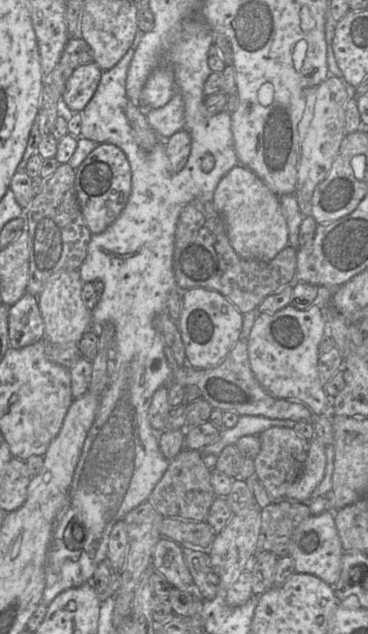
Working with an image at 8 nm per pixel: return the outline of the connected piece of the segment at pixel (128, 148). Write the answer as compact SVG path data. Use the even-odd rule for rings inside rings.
M137 29L136 35L135 35L135 38L133 40L131 47L128 49L126 54L121 58L121 60L114 67L112 67L110 70L102 72L102 77L100 79L99 85L96 89L93 97L91 98L89 103L86 105L86 107L80 112L81 113L81 121L82 121L82 128L81 128L81 135L80 136L83 138L92 140L92 141L96 142L97 144L110 143L110 144L114 144L114 145L118 146L125 153L125 155L129 161L131 172L132 172L132 182L131 182L131 193L130 193L130 196L128 198L127 204L125 205L124 209L122 210L120 215L117 217L117 219L111 225L109 225L105 231L103 231L102 233L99 233L99 234L92 234L91 240L89 243L89 247L88 247L87 257L78 270L80 273L80 277L84 283L86 283L86 282L92 283L95 280L101 280L104 283L104 291L103 291L102 295L100 296L96 307L91 311L92 325L94 323L98 323L98 324L103 325L106 322L112 322L114 324L115 329L116 329L115 342L117 344L117 355L116 355L116 359L113 362L111 362L111 360L110 360L110 383L109 383L108 387L106 388L106 390L104 391L104 393L100 397L100 403L99 403L98 410L96 412L94 422L93 422L90 430L88 431L86 440L84 442L83 450L82 450L81 456L79 458L78 465L75 469L73 481L72 481L72 484L71 484L71 487L69 490L69 494L68 494L68 498L65 502L65 505L61 508L61 510L55 516L55 527L56 527L59 523L62 522L61 520L63 519L63 517L66 515L66 513L70 509L74 510L75 513L79 514L79 525L81 525L83 527L85 537L84 537L83 542L80 542L82 544L82 547L79 549L69 549L68 547L66 547L66 545L64 544L63 541L61 541L59 539L54 539L54 537L53 537L53 539L50 543L50 546L48 548L46 560L45 560L46 582L45 582L45 588L43 591L41 604L44 604L46 606L48 606L63 591L68 590L70 588L79 587L87 582L90 582L97 566L101 562L107 560L109 537L110 537L111 530L112 530L113 526L115 525L115 523L120 521L120 520L123 520L123 518L125 517L125 515L127 513L129 513L131 510L133 510L134 508L136 508L137 506L139 506L140 504L142 504L148 500L153 489L155 488L157 483L161 480L164 473L166 472L166 470L168 469L170 461L167 460L162 455L162 453L160 451L159 432L157 432L157 431L155 431L155 429L153 429L153 427L151 426L150 421L149 421L149 408L150 408L151 403L152 403L153 395L158 390L158 388L160 388L163 385L167 385L167 383L170 380L171 375L173 373L173 369L172 369L171 365L168 363L168 360L167 360L165 353L164 353L164 348L166 346L166 343L165 343L163 337L161 336L161 334L154 327L154 319L158 314L160 314L164 311L167 311L168 296L172 290L174 290L175 288L178 288L176 278L175 278L175 273L174 273L173 258L174 258L174 250L175 250L175 231L176 231L178 218L179 218L179 215L180 215L182 209L189 202L191 202L192 200L194 200L196 198L205 198L205 199L209 199L210 201L213 201L213 195L214 195L215 189L217 188L220 180L233 167L235 167L239 164L239 160L238 160L236 152L235 152L234 138L233 138L232 129L231 129L231 114L229 112L223 110L222 112L220 112L218 114L210 116L207 113L206 107L205 107L204 102L203 102L203 97L202 97L203 93L199 93L200 98L194 98L194 100L193 100L192 110L195 111L195 114L196 114L196 124L185 125L185 127L183 128L183 129L186 129L190 133L191 150L190 150L190 154L189 154L186 165L178 173L171 173L170 172L170 162L169 162L169 159L168 159L166 152L165 152L165 140L159 139L159 141L155 144L155 146L150 151L145 151L136 143L135 138L133 136L133 130L129 125L129 122L128 122L128 119L127 119L127 116L125 113L125 108L129 102L129 98L128 98L127 93L126 93L126 79L127 79L127 72L128 72L128 69L130 66L130 62L132 60L132 57L135 53L135 50L136 50L138 44L140 43L143 35L144 35L143 32L139 29ZM206 153L210 153L215 159L214 167L209 172L204 172L202 170L202 167L201 167L202 157Z

